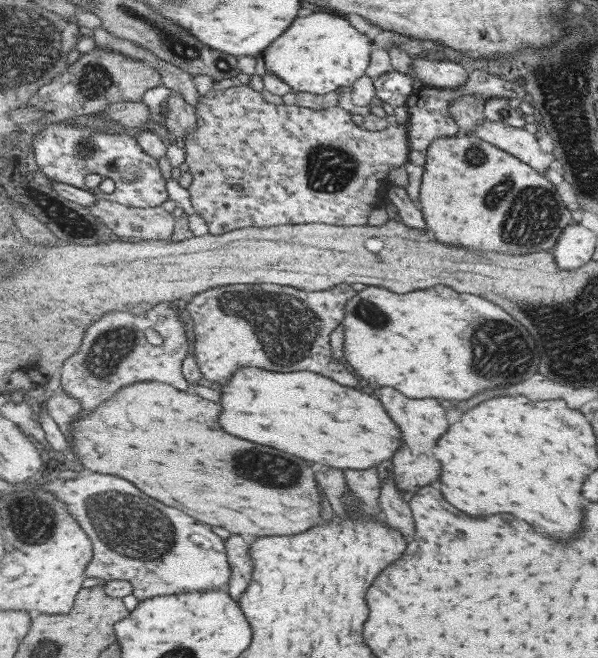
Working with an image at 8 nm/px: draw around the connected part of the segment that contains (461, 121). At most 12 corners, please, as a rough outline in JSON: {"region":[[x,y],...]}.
{"region":[[485,96],[451,98],[460,132],[476,134],[485,120]]}

